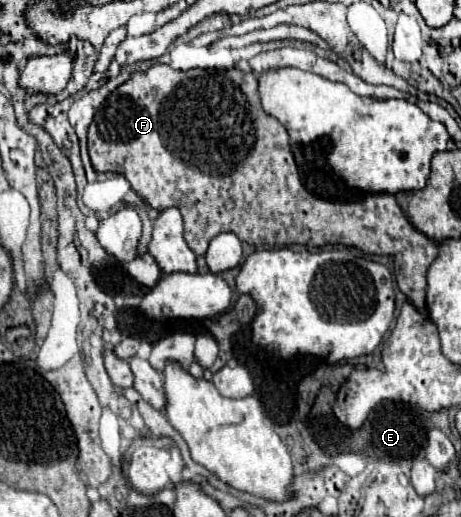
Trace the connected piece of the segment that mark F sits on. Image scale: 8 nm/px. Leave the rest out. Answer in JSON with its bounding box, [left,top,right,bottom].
[88,64,438,312]

